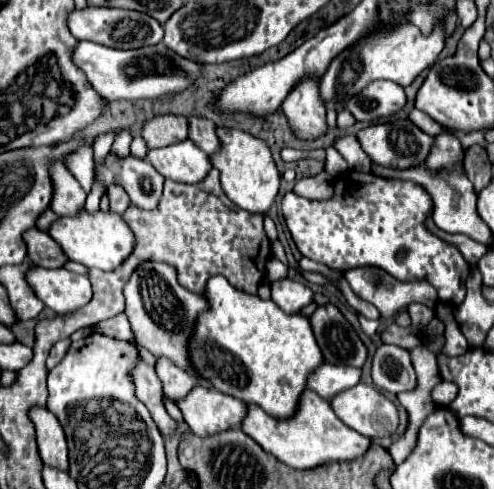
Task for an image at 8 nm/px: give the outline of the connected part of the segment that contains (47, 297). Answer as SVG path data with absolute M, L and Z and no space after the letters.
M31 267L27 273L27 283L35 289L35 295L57 315L77 311L91 301L89 279L67 269Z

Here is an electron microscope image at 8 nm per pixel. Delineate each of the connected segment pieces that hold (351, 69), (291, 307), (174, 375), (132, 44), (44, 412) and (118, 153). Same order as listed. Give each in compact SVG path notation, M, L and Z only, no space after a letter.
M411 23L393 25L391 29L383 29L381 33L375 33L355 43L353 47L345 49L341 55L337 55L331 61L329 69L319 81L319 97L323 99L327 109L341 111L347 99L337 99L337 89L345 93L347 97L353 97L355 93L359 93L359 89L365 89L371 81L379 81L379 79L389 79L401 87L407 87L415 81L415 77L421 75L423 69L435 63L437 55L441 53L441 41L443 41L441 27L435 27L435 31L429 37L423 37L421 31Z
M283 279L271 283L271 299L285 311L285 313L301 313L307 305L313 303L315 293L305 287L303 283Z
M157 359L157 375L163 381L163 393L167 399L171 399L173 403L187 397L187 393L199 385L199 381L195 377L191 377L189 373L181 371L179 367L175 367L169 359Z
M87 7L85 11L73 11L69 15L69 29L77 39L87 39L113 49L139 49L145 45L155 45L163 39L163 27L147 13L127 11L122 8L105 9L105 7Z
M33 409L31 421L37 429L37 445L45 465L55 469L63 469L67 473L69 457L67 457L67 441L59 421L49 413L49 409Z
M119 133L117 137L115 137L115 141L113 141L113 147L111 147L111 151L113 151L113 155L115 157L127 157L129 155L129 145L131 145L131 141L133 141L133 137L129 135L129 133Z

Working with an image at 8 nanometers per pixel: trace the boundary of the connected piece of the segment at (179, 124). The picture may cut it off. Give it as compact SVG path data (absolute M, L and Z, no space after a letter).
M161 115L149 119L147 125L143 125L141 137L145 139L149 149L155 149L155 147L167 147L185 141L187 133L189 133L189 121L185 117Z

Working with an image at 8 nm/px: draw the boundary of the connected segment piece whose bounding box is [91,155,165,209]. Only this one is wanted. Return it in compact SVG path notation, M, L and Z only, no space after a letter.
M113 155L107 157L107 163L103 167L95 167L99 171L99 179L95 179L95 187L91 193L103 191L101 181L107 187L109 183L121 183L127 191L127 195L133 195L133 205L139 209L157 209L161 195L163 195L163 181L165 177L153 169L147 159L127 157L123 161L117 161Z

